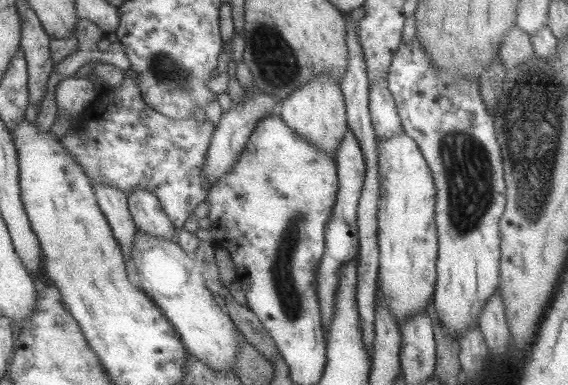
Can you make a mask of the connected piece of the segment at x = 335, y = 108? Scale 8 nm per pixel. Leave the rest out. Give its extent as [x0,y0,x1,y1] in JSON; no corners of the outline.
[277,73,349,157]

